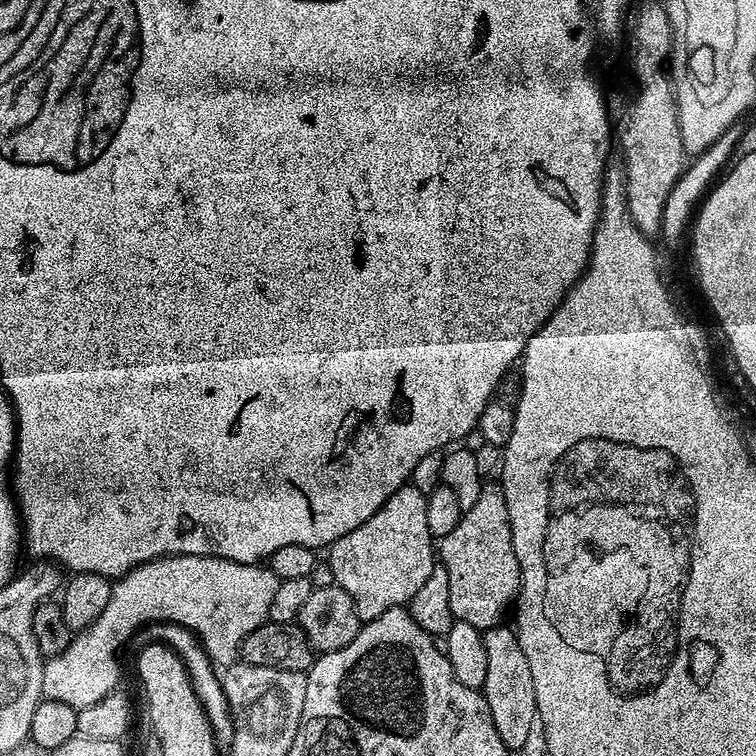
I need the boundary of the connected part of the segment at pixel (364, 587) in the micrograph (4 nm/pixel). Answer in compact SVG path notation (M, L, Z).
M405 486L390 494L386 502L374 514L374 518L366 518L358 530L338 538L327 549L328 568L332 571L335 583L354 602L354 610L361 622L378 618L378 614L386 614L391 608L402 608L408 605L418 594L419 588L430 578L430 570L437 567L438 556L434 551L434 537L430 534L430 525L426 523L426 493L411 486Z

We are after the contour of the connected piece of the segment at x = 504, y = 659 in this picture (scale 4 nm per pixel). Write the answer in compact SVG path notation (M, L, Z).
M497 626L484 632L486 642L486 682L482 689L486 698L486 706L490 706L490 718L494 718L494 726L498 729L498 738L508 749L524 748L532 736L532 727L538 724L536 715L536 699L534 698L534 677L530 674L530 666L526 663L526 654L522 654L522 646L518 642L515 631L511 627Z

